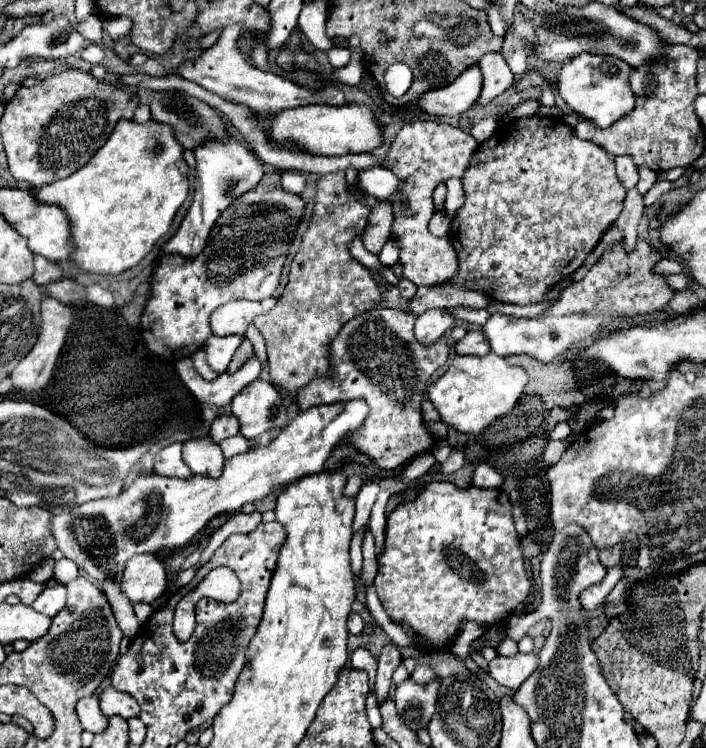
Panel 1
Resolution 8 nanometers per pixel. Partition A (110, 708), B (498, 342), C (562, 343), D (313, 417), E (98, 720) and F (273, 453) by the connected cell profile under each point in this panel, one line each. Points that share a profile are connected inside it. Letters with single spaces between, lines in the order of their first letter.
A
B C
D F
E

